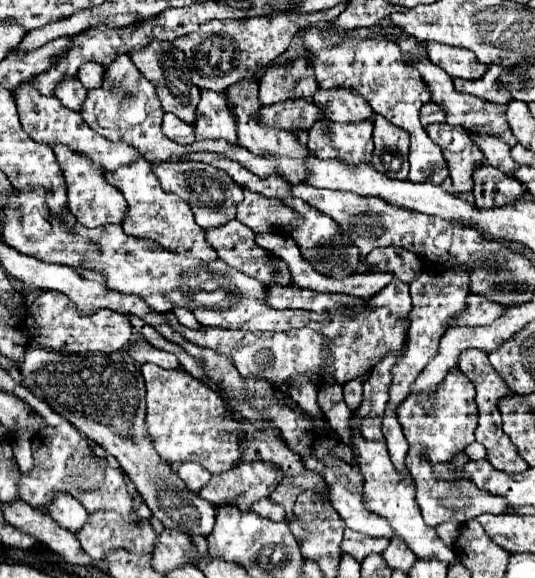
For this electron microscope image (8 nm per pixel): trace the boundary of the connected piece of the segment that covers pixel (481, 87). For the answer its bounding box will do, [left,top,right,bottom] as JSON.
[454,65,512,105]

